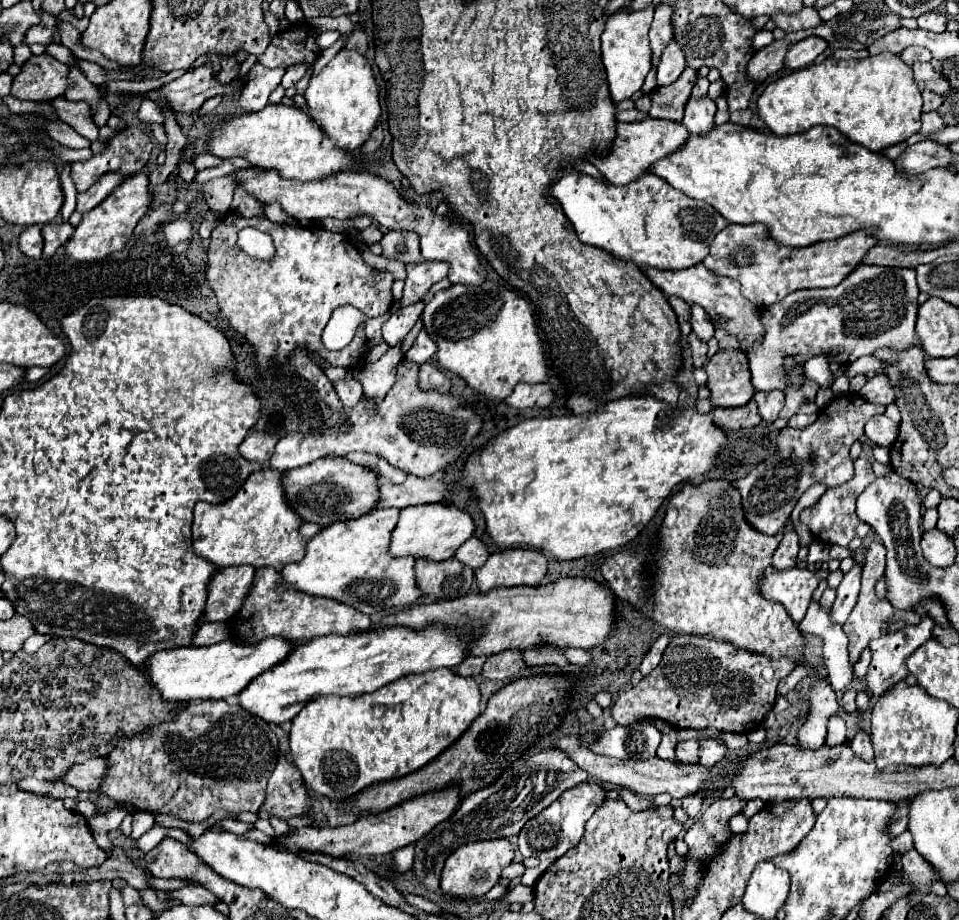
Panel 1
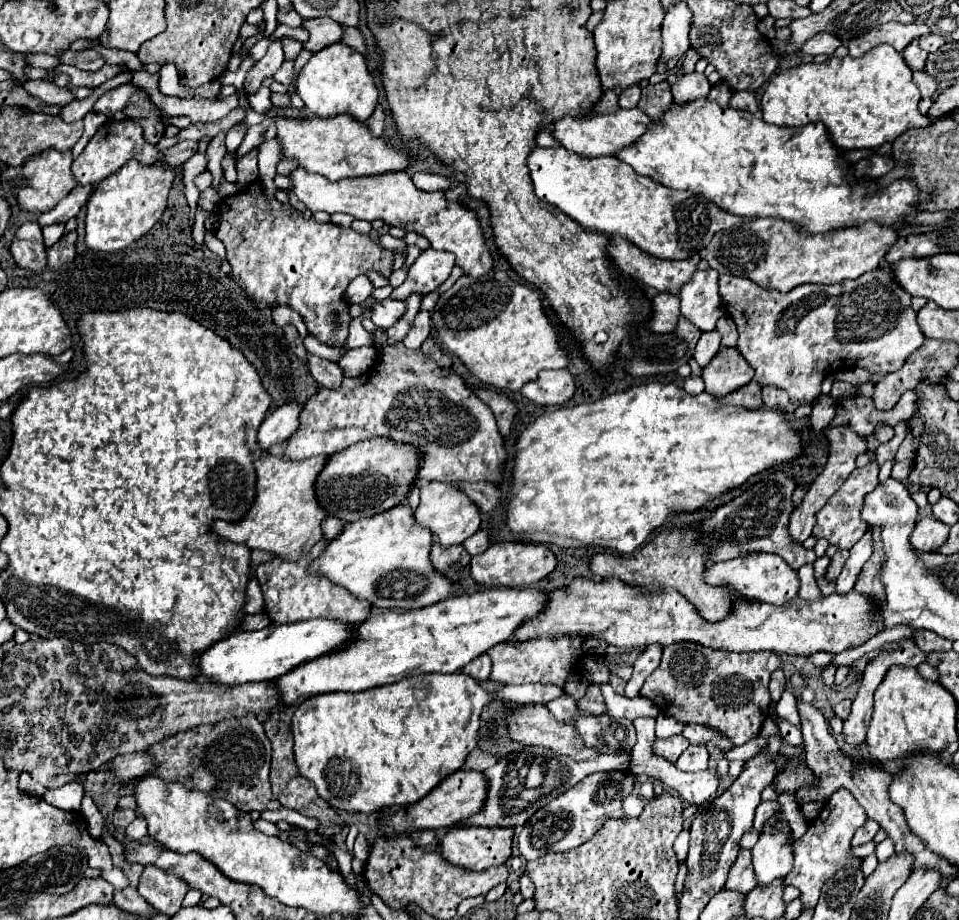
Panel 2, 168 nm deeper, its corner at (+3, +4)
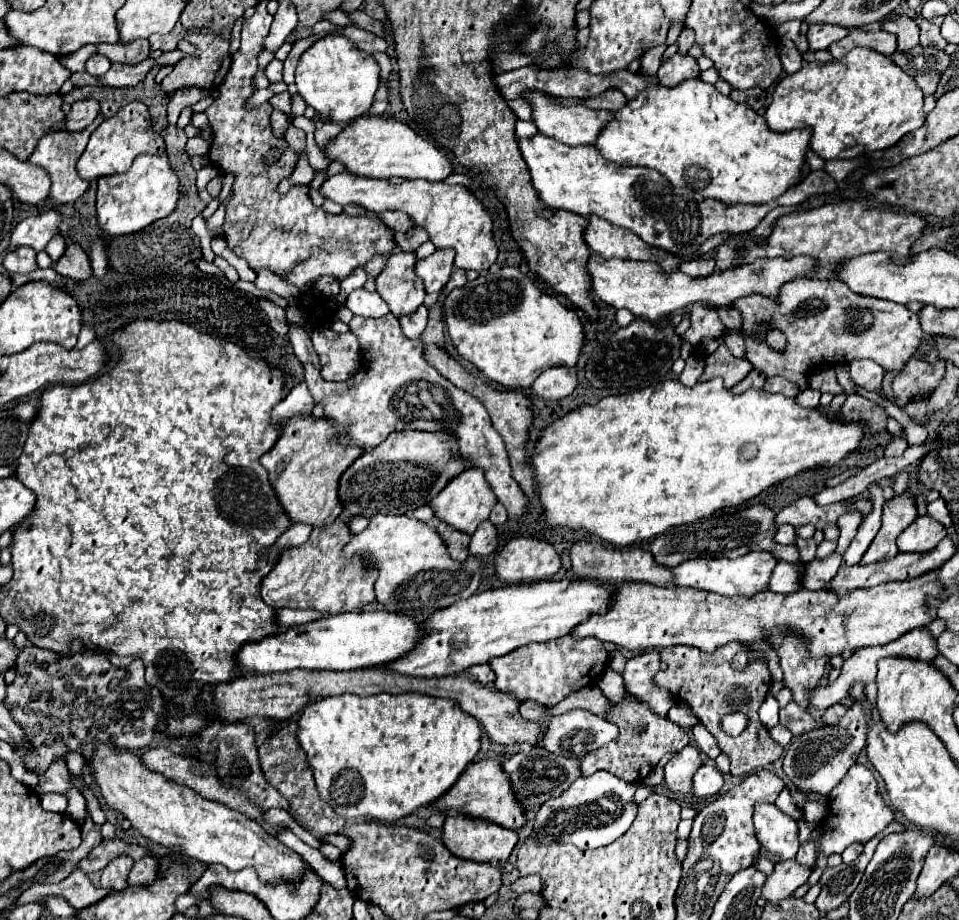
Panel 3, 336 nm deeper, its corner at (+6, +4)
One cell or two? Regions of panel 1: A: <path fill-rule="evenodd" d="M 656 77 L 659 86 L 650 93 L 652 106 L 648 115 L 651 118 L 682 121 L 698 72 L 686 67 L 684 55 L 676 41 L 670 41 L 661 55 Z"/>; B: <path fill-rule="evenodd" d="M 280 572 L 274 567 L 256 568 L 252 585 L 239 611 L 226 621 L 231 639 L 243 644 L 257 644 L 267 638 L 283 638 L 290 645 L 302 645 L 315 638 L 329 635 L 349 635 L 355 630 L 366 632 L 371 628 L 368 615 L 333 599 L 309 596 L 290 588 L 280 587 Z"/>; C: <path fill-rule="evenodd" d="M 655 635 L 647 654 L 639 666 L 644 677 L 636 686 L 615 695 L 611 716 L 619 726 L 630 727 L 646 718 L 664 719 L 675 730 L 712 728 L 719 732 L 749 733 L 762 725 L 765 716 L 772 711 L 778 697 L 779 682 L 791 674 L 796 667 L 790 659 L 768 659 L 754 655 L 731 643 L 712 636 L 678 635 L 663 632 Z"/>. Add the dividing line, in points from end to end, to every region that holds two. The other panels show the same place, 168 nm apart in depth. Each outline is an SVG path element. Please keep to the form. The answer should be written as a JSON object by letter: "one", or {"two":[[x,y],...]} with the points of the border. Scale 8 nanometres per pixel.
{"A":{"two":[[686,68],[670,84],[659,86]]},"B":"one","C":{"two":[[670,635],[660,661],[647,674],[643,675]]}}

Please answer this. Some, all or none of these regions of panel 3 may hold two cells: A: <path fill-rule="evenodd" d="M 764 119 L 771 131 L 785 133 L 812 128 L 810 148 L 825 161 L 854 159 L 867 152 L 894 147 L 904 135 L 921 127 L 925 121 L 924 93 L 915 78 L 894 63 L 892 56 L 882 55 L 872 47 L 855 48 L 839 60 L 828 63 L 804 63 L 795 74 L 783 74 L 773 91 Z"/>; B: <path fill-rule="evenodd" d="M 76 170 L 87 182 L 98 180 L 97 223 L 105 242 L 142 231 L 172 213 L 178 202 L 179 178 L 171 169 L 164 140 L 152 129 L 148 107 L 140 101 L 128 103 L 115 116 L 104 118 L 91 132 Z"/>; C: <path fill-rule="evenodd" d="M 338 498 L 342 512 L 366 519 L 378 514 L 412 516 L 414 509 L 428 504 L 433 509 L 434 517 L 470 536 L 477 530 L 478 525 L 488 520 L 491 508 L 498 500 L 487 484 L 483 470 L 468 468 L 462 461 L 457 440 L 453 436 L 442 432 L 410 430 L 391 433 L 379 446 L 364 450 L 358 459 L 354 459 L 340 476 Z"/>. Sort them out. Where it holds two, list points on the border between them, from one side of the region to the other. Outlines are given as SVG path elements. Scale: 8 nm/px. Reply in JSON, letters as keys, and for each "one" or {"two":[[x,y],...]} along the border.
{"A":"one","B":{"two":[[165,154],[141,153],[124,172],[106,174],[98,180]]},"C":{"two":[[466,466],[446,484],[427,503]]}}

